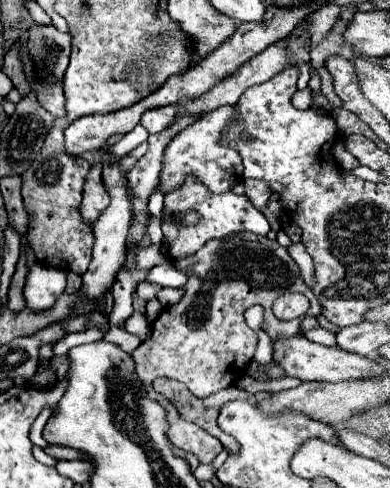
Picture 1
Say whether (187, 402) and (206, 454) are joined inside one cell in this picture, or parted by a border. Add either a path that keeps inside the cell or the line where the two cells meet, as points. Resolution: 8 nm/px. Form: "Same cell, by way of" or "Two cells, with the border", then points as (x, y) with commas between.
Two cells, with the border (177, 409), (183, 419), (196, 423), (209, 435), (216, 437), (221, 442), (221, 445), (223, 445), (223, 449)

